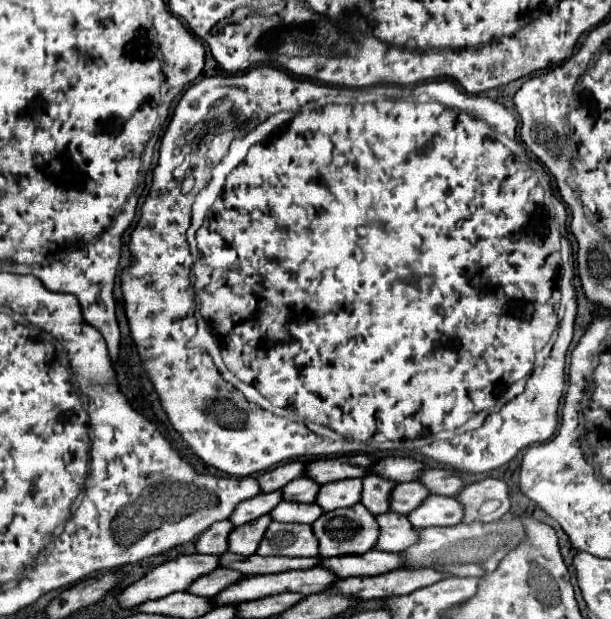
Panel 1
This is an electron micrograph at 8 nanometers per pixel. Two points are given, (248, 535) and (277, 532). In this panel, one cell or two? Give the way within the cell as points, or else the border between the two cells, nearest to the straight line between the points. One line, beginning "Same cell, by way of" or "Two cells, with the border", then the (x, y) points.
Two cells, with the border (256, 552), (257, 548), (260, 546), (261, 540), (264, 538), (265, 532), (268, 530), (269, 524), (273, 520)

